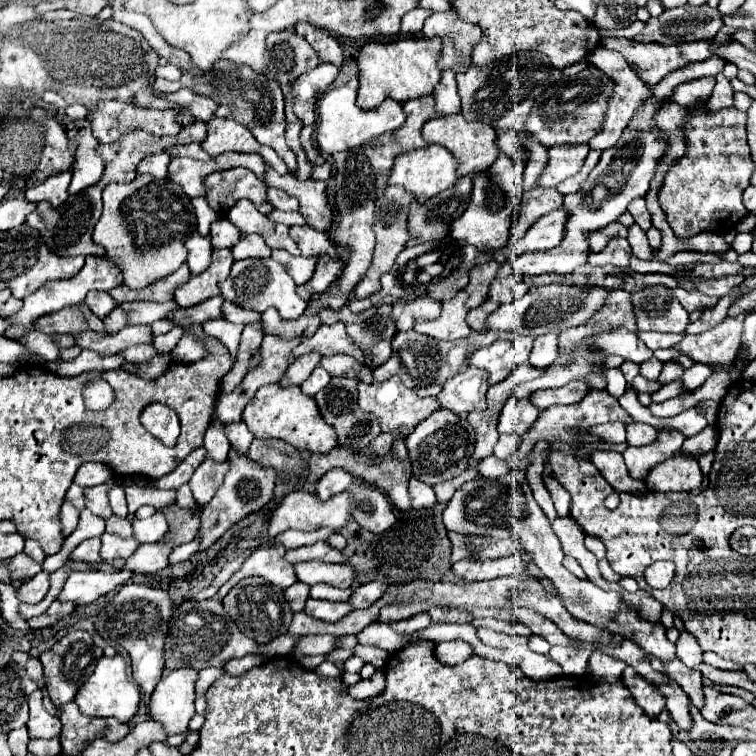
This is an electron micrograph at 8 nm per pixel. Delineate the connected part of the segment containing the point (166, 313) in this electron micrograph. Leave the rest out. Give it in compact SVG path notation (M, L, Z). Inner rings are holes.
M174 300L158 304L158 302L132 302L132 304L120 304L124 310L132 314L130 324L152 324L154 320L170 320L170 314L178 308Z

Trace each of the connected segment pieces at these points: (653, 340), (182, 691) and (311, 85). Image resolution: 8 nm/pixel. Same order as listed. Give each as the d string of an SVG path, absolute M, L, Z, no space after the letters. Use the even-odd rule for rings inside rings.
M640 332L638 338L650 348L650 350L658 350L658 348L672 348L676 346L676 342L680 342L684 334L662 334L662 332Z
M178 668L166 674L154 688L148 712L168 734L188 732L188 722L194 716L194 682L196 670Z
M322 62L314 70L302 74L298 78L298 82L294 82L290 98L294 102L294 114L302 120L304 126L314 124L314 120L316 120L314 106L316 106L318 98L328 90L328 86L334 82L336 74L338 74L336 66Z

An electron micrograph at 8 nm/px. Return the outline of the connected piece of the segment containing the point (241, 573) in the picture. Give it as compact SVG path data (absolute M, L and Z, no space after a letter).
M284 546L256 548L244 562L244 566L218 590L218 596L224 598L230 588L234 588L242 578L248 576L262 576L280 588L288 588L296 582L296 578L292 576L292 564L284 562Z

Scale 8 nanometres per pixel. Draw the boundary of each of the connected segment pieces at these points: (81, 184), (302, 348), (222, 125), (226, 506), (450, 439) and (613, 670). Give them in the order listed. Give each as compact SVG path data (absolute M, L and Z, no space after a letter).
M82 128L76 134L76 162L72 166L70 194L78 194L100 182L104 174L104 160L96 154L98 140L92 136L90 128Z
M332 324L332 326L320 326L316 330L316 334L308 340L302 340L294 350L292 350L292 358L298 358L306 352L318 352L322 356L332 356L332 354L348 354L354 356L358 362L368 364L368 360L362 356L362 350L354 346L354 342L350 342L344 324Z
M220 106L214 116L216 118L212 118L212 122L208 122L208 138L202 142L202 148L210 156L216 156L216 154L222 154L228 150L232 150L232 152L256 152L274 170L278 170L280 174L288 174L288 168L282 162L282 158L272 148L258 144L258 140L252 136L252 132L232 118L232 112L228 106Z
M232 446L228 453L228 459L230 470L228 470L224 482L220 484L220 488L216 490L212 500L208 504L204 504L202 510L200 510L200 528L198 528L198 534L196 534L200 538L198 552L204 552L206 548L210 548L232 524L240 522L242 518L246 518L252 512L258 512L272 498L276 470L256 466L250 458L240 456Z
M438 408L436 412L432 412L432 416L422 420L412 434L408 434L406 446L410 452L414 476L434 486L438 482L456 478L470 466L470 458L474 454L474 428L464 418L452 414L450 410Z
M592 652L590 660L588 660L588 674L586 674L586 678L590 680L590 672L592 672L594 676L598 676L598 678L602 678L606 682L618 682L624 668L626 668L624 662L614 660L614 658L610 658L606 654L600 654L600 652Z

